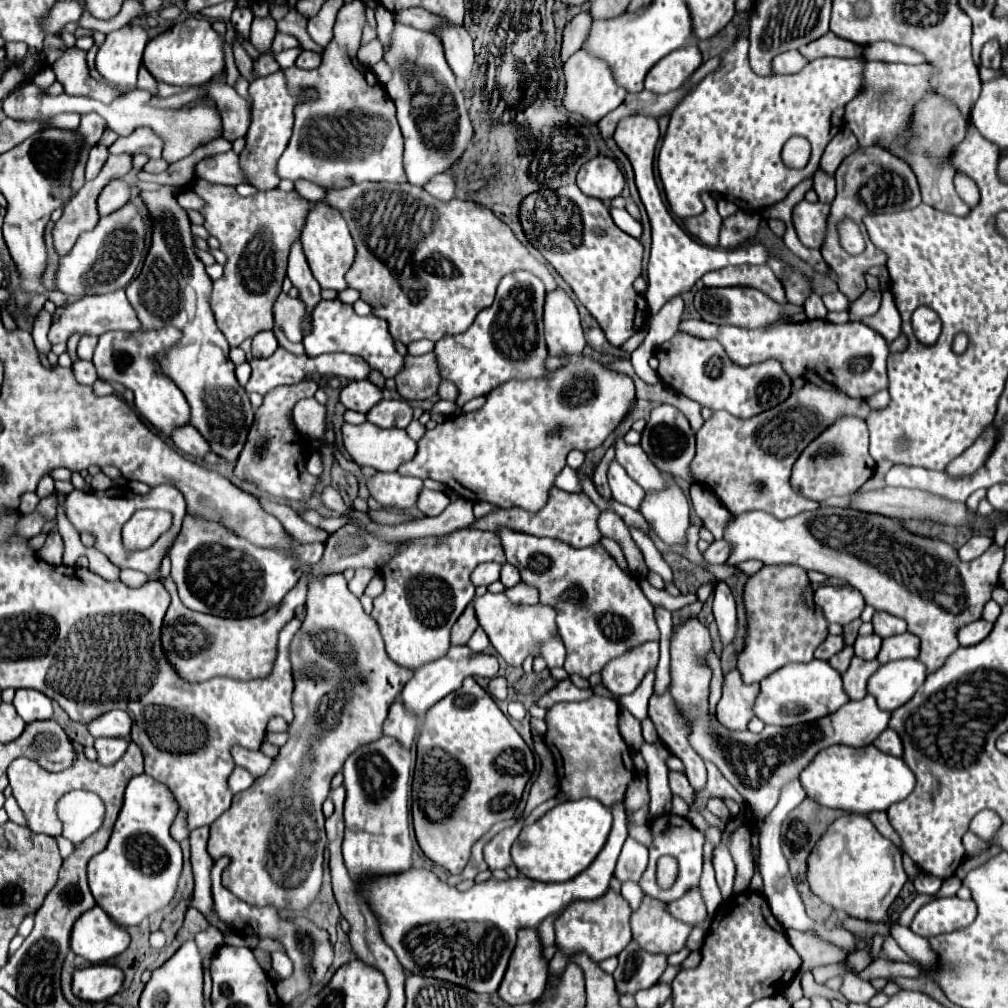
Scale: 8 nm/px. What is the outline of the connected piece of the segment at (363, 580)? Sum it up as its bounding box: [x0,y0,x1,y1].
[348,568,376,598]

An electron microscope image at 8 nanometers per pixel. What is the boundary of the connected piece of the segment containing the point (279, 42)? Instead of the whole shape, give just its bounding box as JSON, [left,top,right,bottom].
[273,33,301,51]

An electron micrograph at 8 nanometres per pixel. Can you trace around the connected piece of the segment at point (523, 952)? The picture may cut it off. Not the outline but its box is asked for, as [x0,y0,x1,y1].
[499,929,547,1005]

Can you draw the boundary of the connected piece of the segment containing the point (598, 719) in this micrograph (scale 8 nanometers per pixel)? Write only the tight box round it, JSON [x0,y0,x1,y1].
[545,695,635,807]

